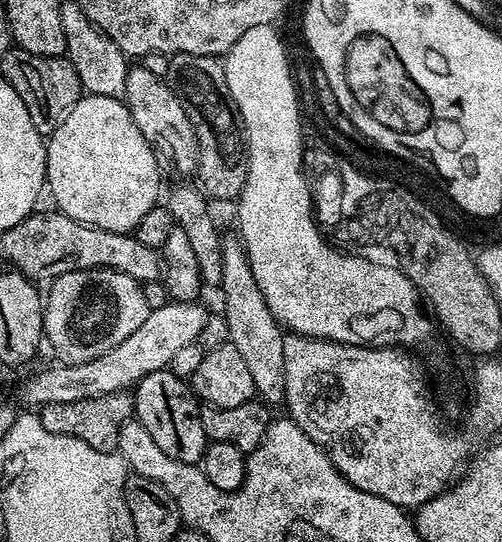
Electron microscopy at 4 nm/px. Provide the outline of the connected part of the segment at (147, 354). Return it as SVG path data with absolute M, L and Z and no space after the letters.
M168 301L167 305L151 310L145 324L130 334L117 348L109 348L109 352L97 356L97 360L89 360L81 364L54 364L48 370L35 374L23 386L23 398L28 407L42 408L49 404L69 404L77 400L89 400L97 396L105 396L109 392L133 388L149 372L166 370L170 367L173 355L185 344L199 341L201 328L209 315L208 308L199 306L198 301Z

